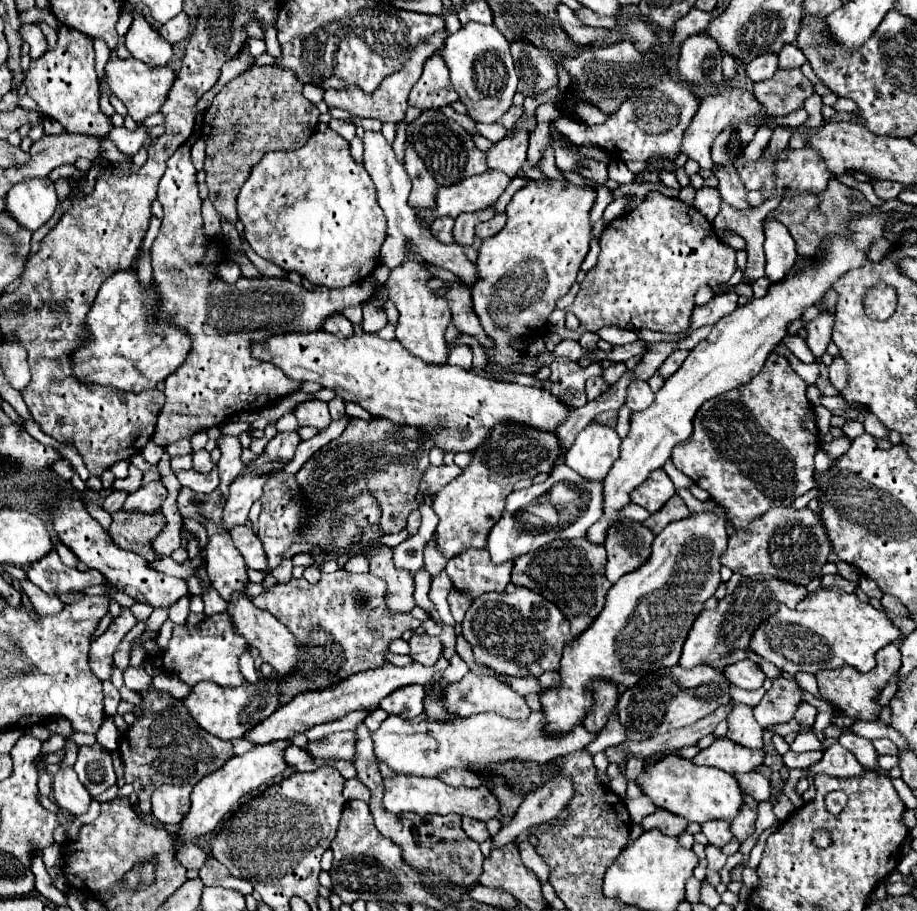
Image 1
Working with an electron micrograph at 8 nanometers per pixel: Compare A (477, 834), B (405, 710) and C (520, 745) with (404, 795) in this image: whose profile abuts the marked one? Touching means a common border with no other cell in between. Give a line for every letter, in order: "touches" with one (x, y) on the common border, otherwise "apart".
A: touches (474, 818)
B: apart
C: touches (417, 774)

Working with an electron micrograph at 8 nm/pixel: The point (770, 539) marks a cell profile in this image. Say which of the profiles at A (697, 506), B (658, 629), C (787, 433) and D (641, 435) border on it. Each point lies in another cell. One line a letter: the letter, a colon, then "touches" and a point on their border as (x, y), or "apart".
A: apart
B: touches (722, 551)
C: touches (763, 513)
D: apart

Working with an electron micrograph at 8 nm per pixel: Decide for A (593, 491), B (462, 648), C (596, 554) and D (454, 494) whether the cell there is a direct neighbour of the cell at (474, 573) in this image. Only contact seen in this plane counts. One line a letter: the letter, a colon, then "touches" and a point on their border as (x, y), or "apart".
A: touches (494, 561)
B: apart
C: touches (511, 570)
D: touches (467, 549)

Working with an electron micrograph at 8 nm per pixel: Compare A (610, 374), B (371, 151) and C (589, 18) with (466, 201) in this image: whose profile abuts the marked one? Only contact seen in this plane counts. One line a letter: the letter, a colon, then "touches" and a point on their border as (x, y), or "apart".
A: apart
B: touches (421, 221)
C: apart

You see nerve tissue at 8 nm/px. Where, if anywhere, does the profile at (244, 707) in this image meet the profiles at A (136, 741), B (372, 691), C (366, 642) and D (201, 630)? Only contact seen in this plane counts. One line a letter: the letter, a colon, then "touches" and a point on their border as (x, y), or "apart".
A: touches (201, 726)
B: touches (260, 721)
C: touches (280, 691)
D: touches (219, 684)

